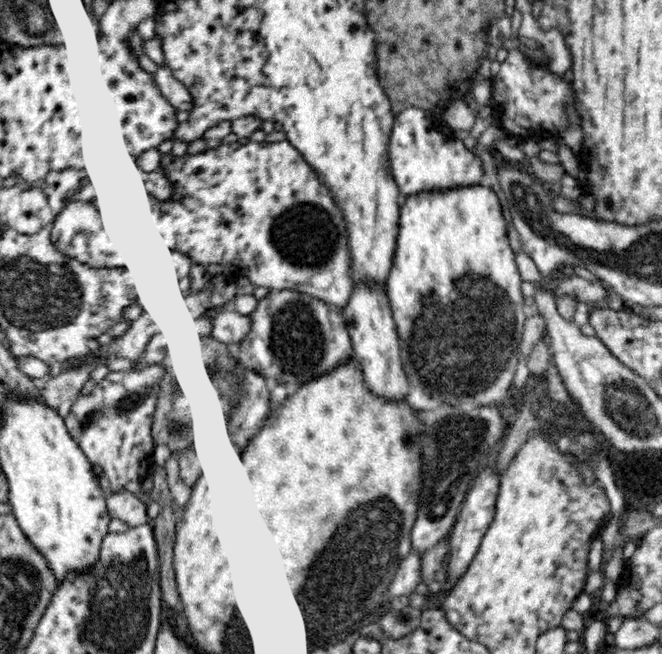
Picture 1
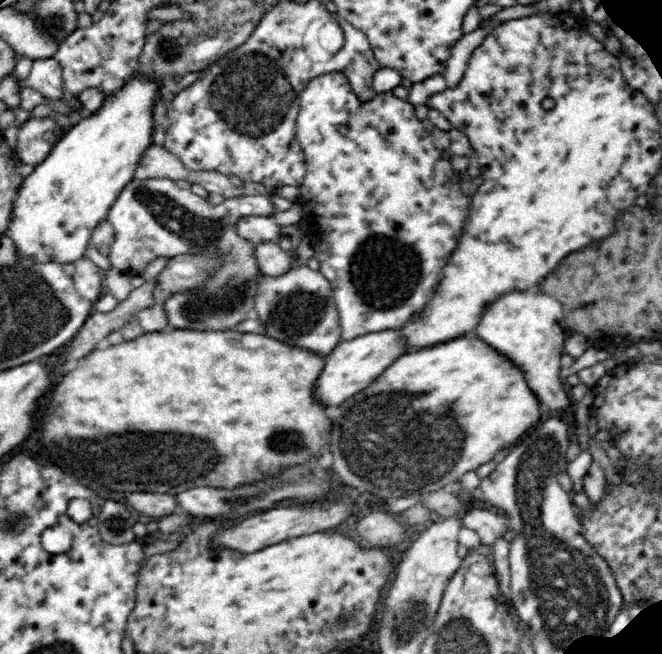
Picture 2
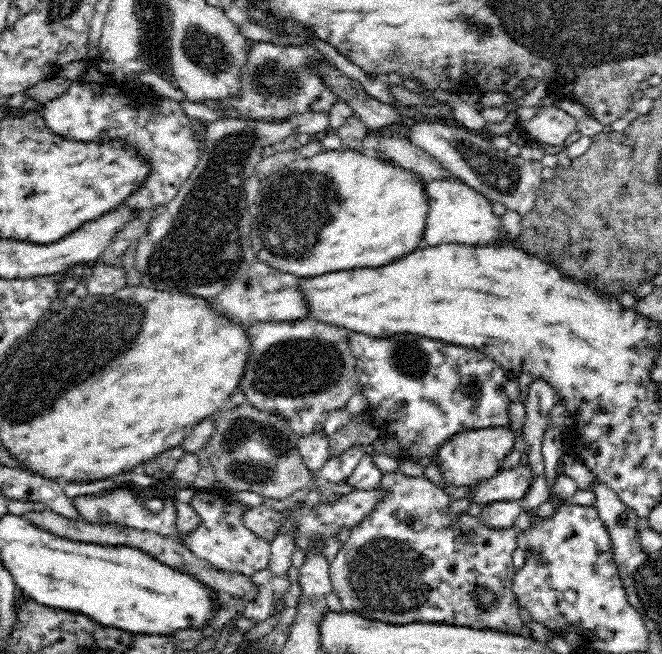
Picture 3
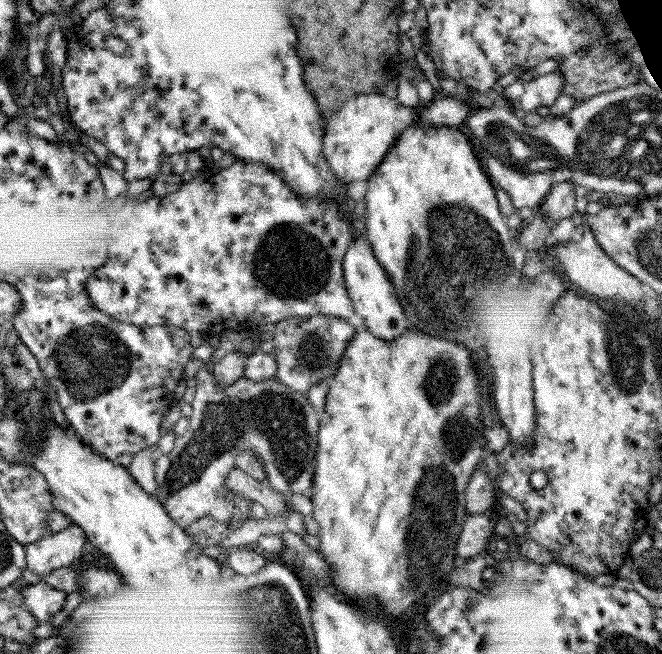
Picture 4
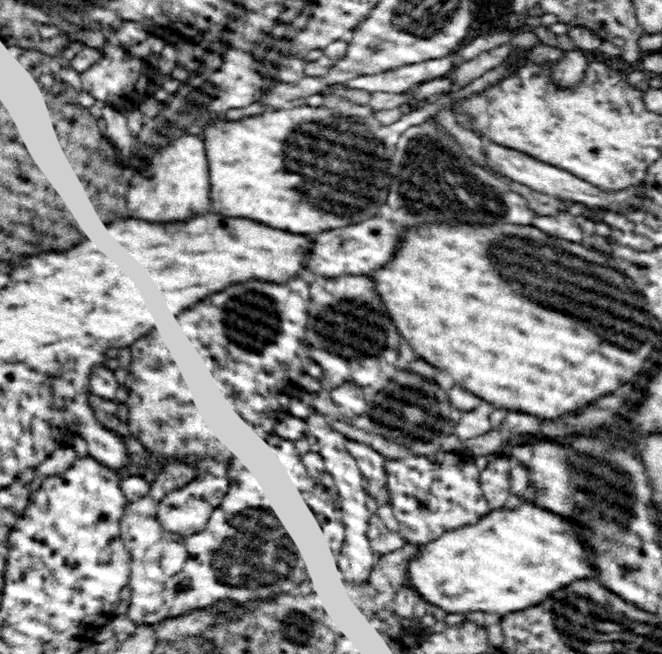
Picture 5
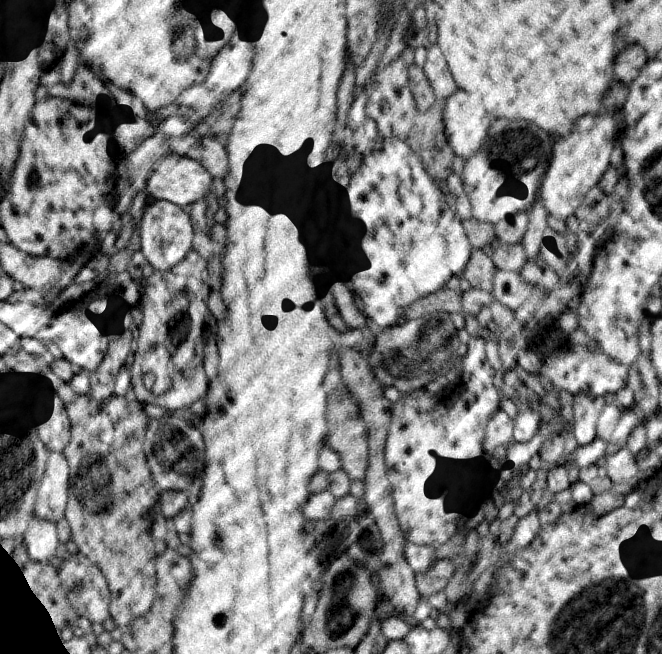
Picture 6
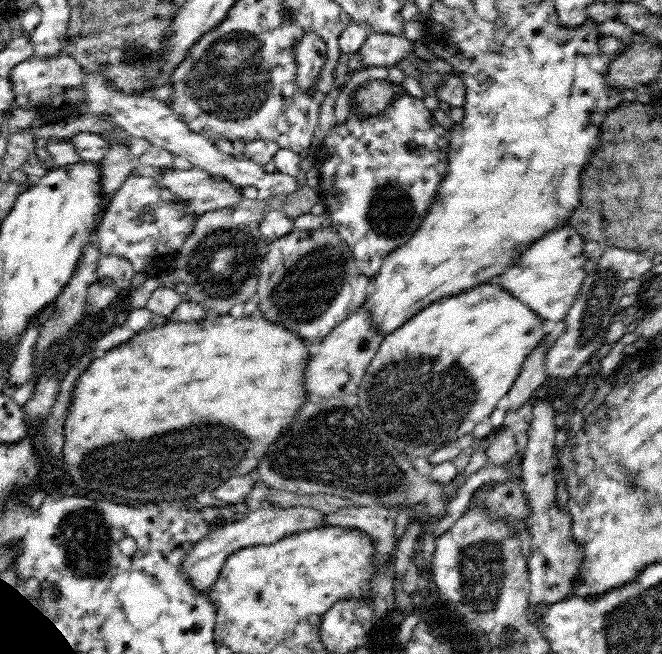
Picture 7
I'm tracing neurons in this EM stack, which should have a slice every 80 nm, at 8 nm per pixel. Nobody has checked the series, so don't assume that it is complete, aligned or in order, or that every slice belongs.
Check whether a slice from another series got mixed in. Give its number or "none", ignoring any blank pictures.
6

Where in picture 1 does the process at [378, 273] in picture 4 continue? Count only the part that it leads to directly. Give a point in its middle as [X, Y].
[368, 321]

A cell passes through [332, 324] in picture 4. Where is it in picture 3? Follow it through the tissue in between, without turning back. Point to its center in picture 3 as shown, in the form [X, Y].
[301, 370]

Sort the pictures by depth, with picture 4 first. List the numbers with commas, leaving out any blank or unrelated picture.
4, 2, 1, 5, 7, 3

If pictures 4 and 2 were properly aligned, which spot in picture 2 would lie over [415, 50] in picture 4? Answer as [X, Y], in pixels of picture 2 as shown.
[618, 360]

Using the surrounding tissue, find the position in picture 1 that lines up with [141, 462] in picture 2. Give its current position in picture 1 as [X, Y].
[357, 569]

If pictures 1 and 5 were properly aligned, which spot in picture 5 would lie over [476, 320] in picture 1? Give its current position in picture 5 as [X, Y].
[314, 149]

